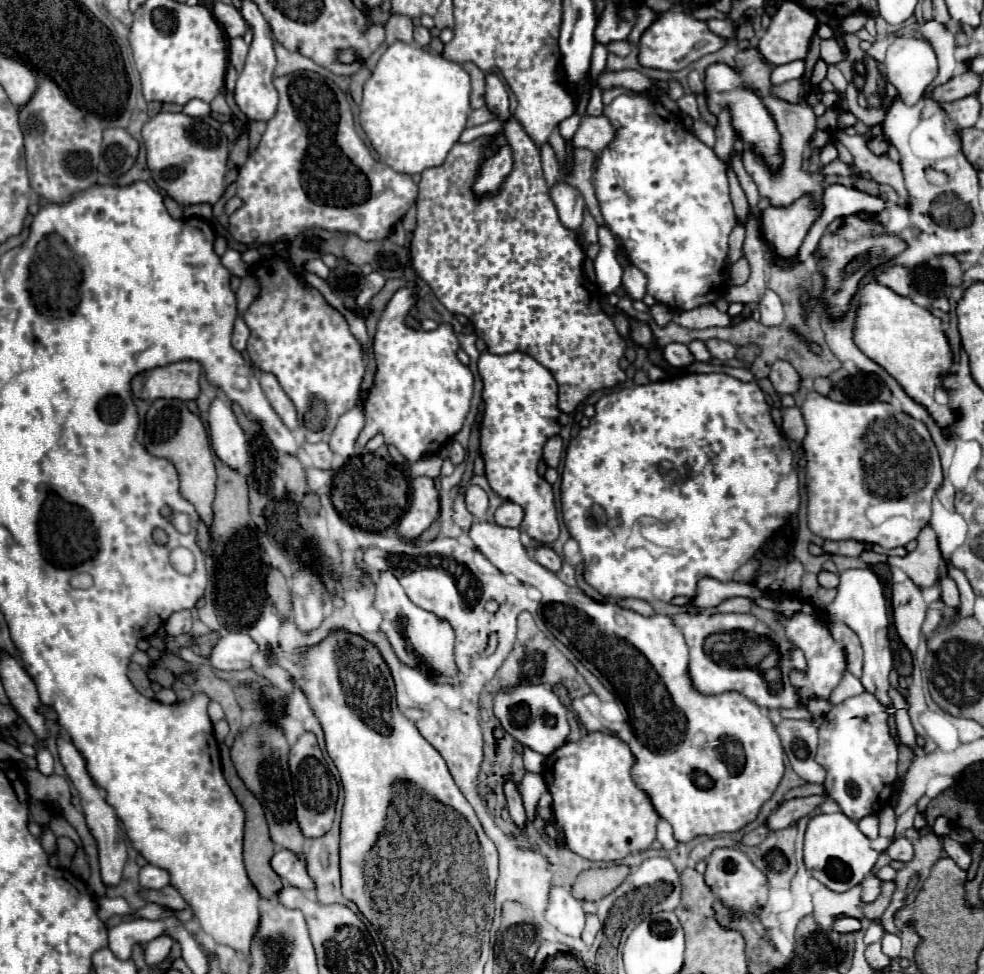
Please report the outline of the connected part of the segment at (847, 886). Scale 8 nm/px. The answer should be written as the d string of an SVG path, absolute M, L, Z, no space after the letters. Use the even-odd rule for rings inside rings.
M837 812L837 814L817 814L817 816L813 816L809 820L807 832L805 832L805 866L829 890L833 890L833 892L847 892L847 890L851 890L853 886L857 886L873 870L877 858L879 858L879 854L871 848L871 840L859 830L857 822L849 820L843 812Z

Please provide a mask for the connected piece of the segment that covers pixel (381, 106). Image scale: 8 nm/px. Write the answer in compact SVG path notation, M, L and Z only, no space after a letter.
M395 42L379 58L373 70L373 76L365 82L363 102L359 106L361 110L359 124L367 140L379 154L381 162L391 166L395 172L417 174L417 172L423 172L425 168L441 166L451 146L459 140L461 132L465 130L467 116L471 112L469 92L471 92L469 74L463 70L461 64L445 60L435 52L427 52L421 46Z

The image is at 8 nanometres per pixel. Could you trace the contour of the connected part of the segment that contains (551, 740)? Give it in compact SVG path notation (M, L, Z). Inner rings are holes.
M517 684L509 690L499 690L493 698L493 714L499 718L505 732L543 756L553 754L561 744L565 744L569 734L567 708L553 694L549 684Z

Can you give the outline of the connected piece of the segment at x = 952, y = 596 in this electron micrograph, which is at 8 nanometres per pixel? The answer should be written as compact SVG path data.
M945 572L939 574L939 600L955 610L959 608L959 590L957 590L956 583L949 578L949 574Z

